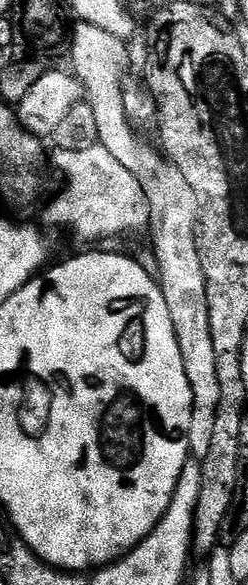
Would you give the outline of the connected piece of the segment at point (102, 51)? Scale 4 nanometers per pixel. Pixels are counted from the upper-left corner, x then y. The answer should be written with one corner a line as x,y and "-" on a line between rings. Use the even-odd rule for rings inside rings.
78,21
72,27
69,52
71,52
71,67
74,77
84,88
89,106
98,122
99,144
107,148
107,152
118,160
127,171
131,172
143,188
149,202
149,228
151,236
150,247
159,264
160,278
158,285
167,302
167,310
171,314
175,334
179,340
179,352
183,352
183,368
187,368
187,380
193,393
193,411
191,412
191,432
189,433
189,449
194,459
200,460
207,456
207,448
211,444
211,424
215,424
215,404
219,404
219,376
215,370
215,348
211,346
210,313
207,309
206,281
203,277
203,266
200,263
198,249
194,240
195,192
191,184
183,177
183,172
177,165
169,161
155,146
145,142
135,131
125,110
125,83
123,78
131,64
131,54
128,43
119,37
112,36
95,24

